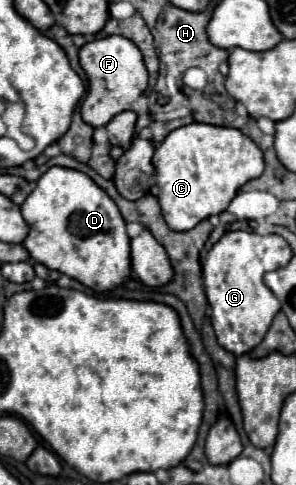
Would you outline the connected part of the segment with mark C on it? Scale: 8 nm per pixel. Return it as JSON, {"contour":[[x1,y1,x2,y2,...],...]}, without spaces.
{"contour":[[192,122,166,136,154,152,154,182,162,216,172,230,186,232,200,220,228,208,236,192,264,172,260,148,240,130]]}

